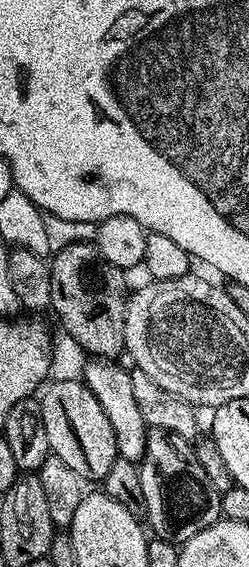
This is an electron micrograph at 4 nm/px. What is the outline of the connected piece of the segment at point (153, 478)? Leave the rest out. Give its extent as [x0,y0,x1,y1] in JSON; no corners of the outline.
[139,431,221,543]

